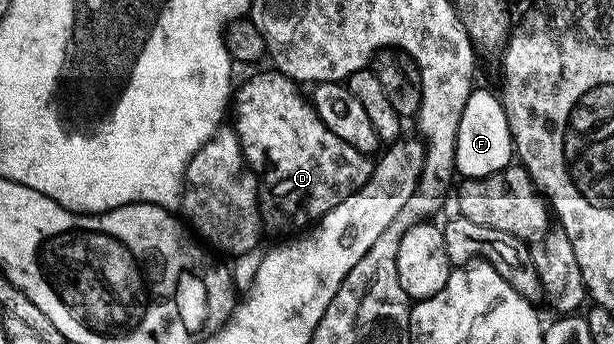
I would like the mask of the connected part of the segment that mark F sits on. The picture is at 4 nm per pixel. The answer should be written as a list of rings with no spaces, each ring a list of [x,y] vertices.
[[[476,88],[467,96],[467,102],[457,127],[455,140],[454,168],[463,172],[464,178],[487,177],[499,169],[512,164],[513,142],[511,128],[507,125],[507,116],[503,110],[502,100],[485,90]]]

